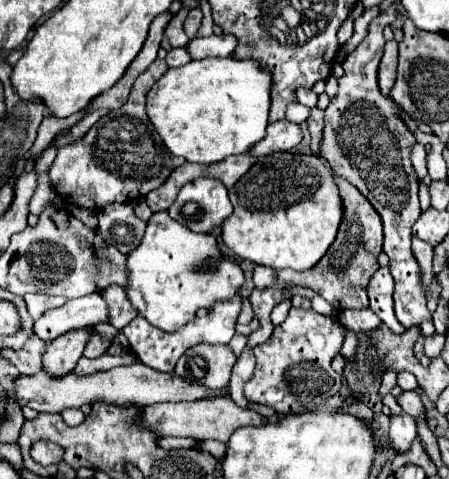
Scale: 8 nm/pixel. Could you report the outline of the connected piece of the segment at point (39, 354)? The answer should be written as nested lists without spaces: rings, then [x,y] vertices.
[[[33,335],[23,349],[13,351],[13,349],[3,349],[1,357],[5,357],[7,361],[11,361],[21,375],[35,375],[39,371],[43,371],[43,351],[45,351],[45,343]]]

